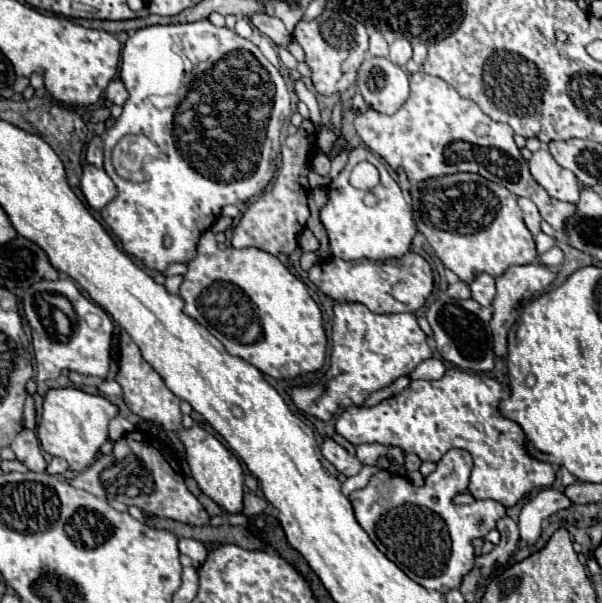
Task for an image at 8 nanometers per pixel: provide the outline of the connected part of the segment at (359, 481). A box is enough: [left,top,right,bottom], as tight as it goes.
[341,465,371,495]

